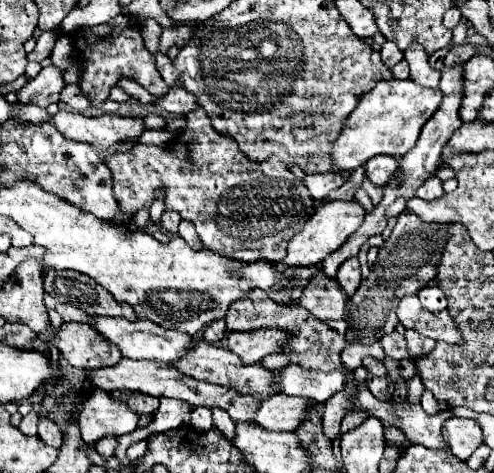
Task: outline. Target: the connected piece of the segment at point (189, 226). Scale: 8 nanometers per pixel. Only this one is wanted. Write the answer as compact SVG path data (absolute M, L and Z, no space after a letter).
M187 220L180 221L180 227L178 227L178 235L182 235L182 239L194 249L194 251L200 251L200 249L204 249L204 245L202 245L202 241L198 239L198 235L196 235L195 226L192 222Z

